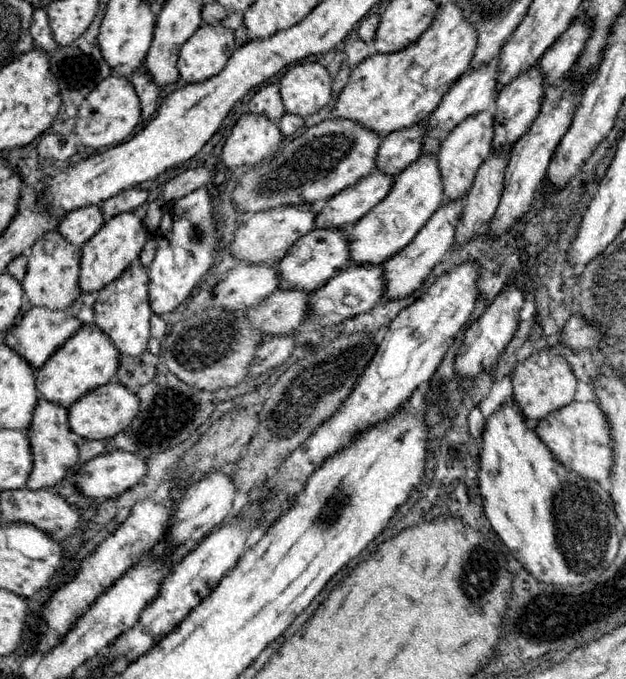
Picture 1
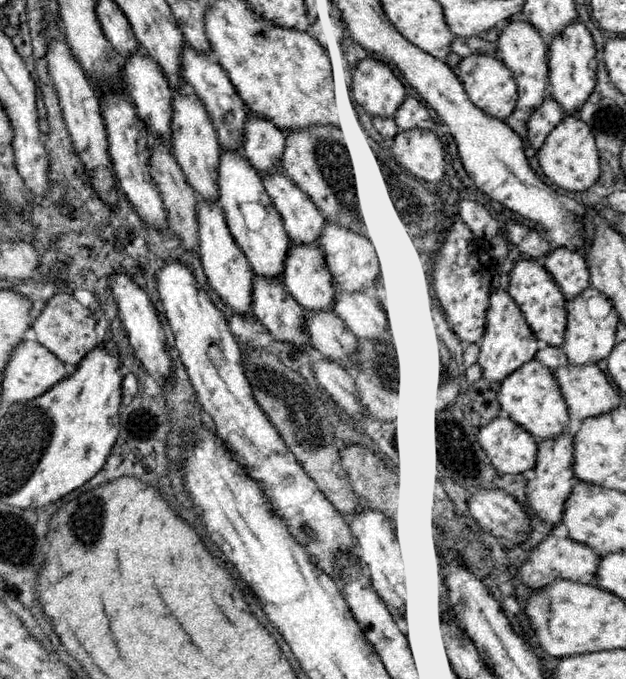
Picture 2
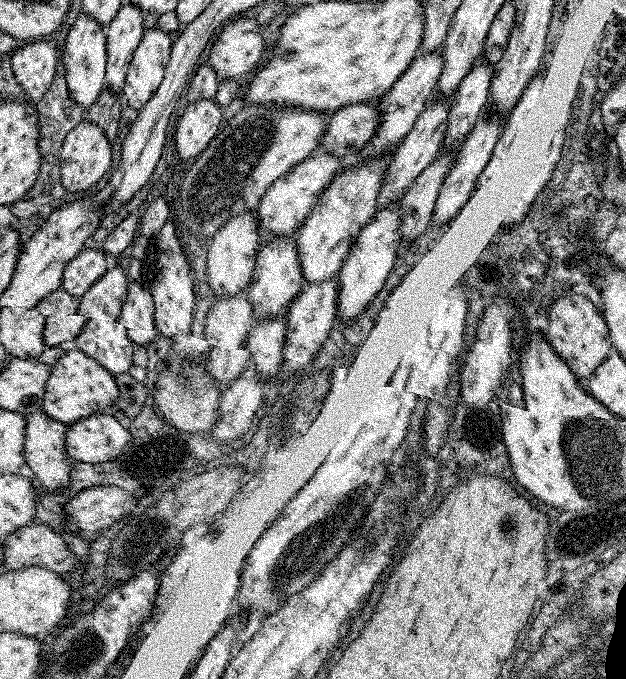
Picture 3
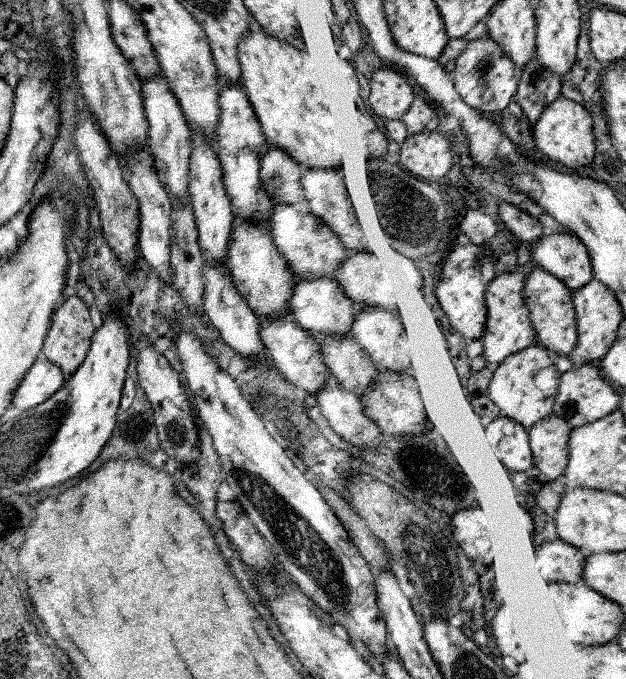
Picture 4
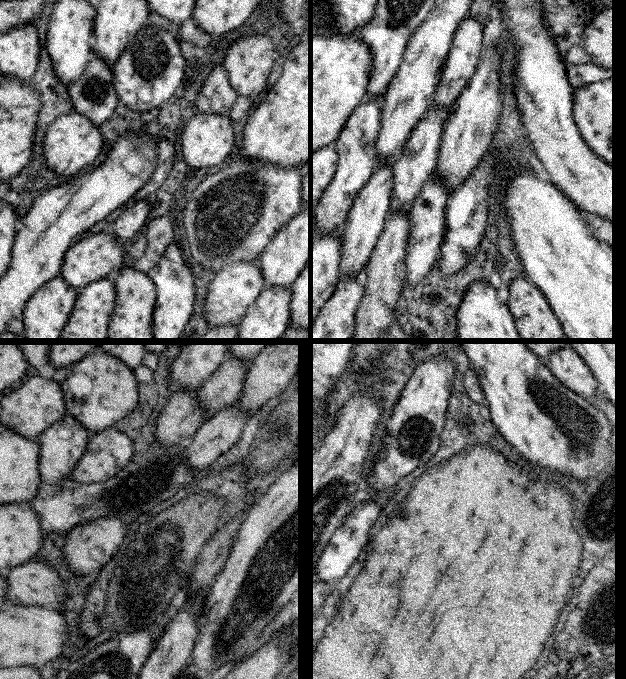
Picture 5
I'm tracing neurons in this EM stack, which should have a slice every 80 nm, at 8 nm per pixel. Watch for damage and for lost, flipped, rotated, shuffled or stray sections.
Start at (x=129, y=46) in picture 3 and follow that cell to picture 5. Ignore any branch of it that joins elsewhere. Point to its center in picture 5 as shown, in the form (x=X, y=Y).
(x=120, y=13)

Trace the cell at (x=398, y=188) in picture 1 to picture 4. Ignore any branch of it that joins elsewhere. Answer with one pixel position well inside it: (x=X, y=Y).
(x=266, y=286)

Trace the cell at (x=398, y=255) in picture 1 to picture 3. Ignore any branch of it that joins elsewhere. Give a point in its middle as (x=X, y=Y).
(x=371, y=258)

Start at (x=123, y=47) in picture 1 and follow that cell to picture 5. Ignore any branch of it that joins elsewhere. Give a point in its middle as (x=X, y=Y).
(x=69, y=30)

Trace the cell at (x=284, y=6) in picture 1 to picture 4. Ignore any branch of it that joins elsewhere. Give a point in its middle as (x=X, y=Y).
(x=411, y=16)

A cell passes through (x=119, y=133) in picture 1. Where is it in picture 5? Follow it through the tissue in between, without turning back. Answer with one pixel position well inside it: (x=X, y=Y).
(x=72, y=142)

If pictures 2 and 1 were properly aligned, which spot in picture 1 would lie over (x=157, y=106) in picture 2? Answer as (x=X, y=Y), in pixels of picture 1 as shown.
(x=498, y=141)

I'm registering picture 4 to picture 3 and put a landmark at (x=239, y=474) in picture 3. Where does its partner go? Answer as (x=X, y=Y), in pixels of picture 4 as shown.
(x=338, y=466)

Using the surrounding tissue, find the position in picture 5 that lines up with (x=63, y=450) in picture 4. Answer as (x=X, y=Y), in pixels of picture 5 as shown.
(x=545, y=444)

